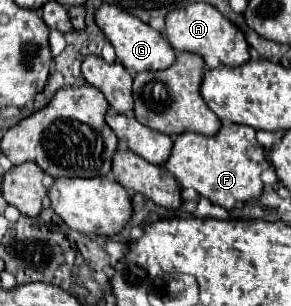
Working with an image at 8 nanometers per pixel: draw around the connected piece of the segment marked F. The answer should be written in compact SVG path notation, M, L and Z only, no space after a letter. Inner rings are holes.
M223 125L213 137L181 133L173 141L173 151L165 161L165 169L175 175L181 187L193 187L201 197L225 209L231 209L237 201L261 195L263 167L269 167L265 151L255 139L255 129L247 129L247 125Z

